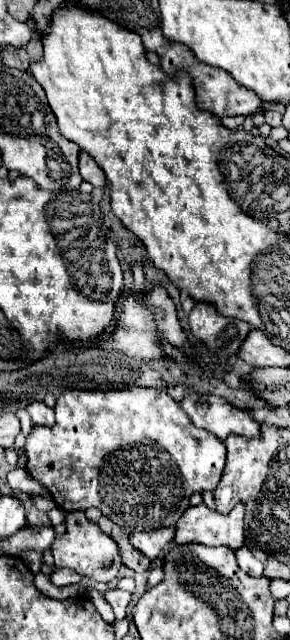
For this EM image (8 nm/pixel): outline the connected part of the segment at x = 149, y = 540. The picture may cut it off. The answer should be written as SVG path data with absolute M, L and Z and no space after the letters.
M176 526L160 528L160 532L132 532L130 542L134 548L138 548L142 554L154 560L158 558L162 548L174 540L174 532L176 532Z

